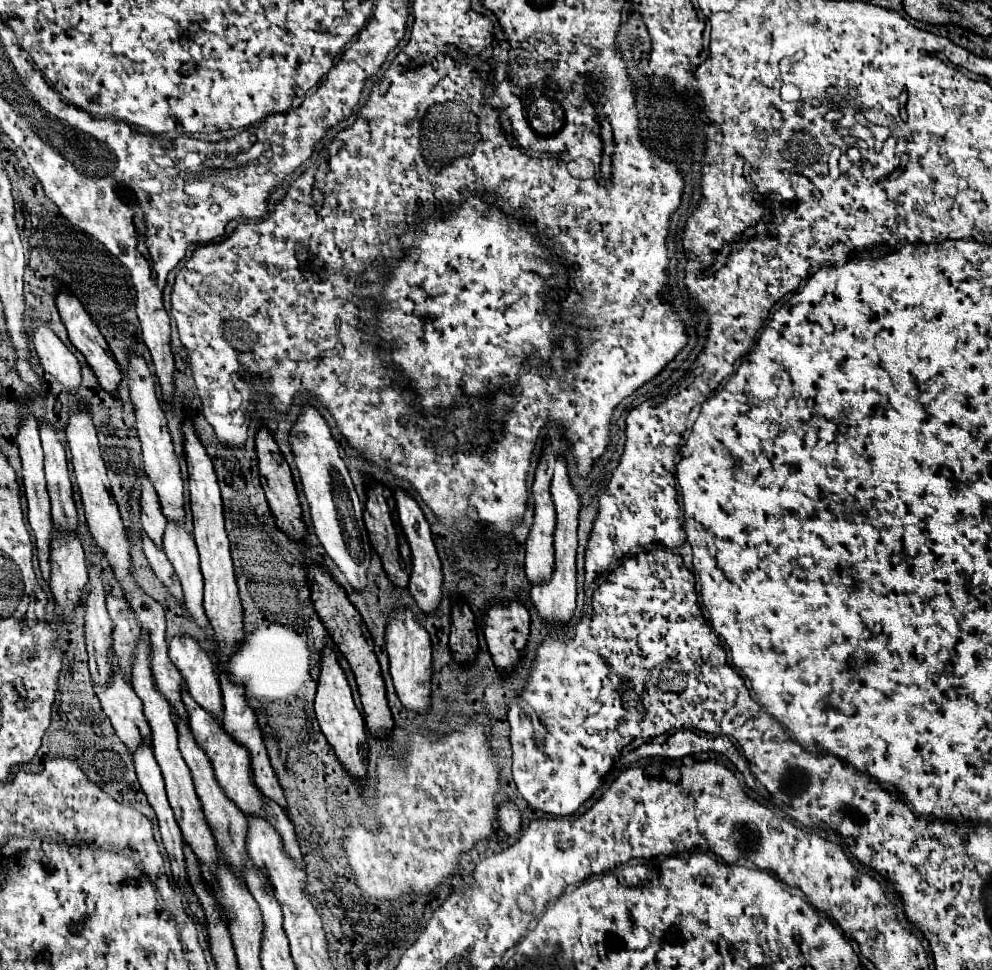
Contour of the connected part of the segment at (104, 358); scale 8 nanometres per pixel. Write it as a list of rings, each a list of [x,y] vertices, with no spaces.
[[[62,289],[56,301],[58,301],[58,311],[60,311],[60,317],[62,317],[64,325],[66,325],[66,329],[68,329],[68,337],[70,337],[72,345],[86,357],[86,363],[88,363],[90,369],[94,371],[100,387],[102,387],[108,395],[112,395],[112,397],[118,399],[118,385],[120,385],[120,381],[122,381],[122,371],[120,371],[116,359],[114,359],[108,343],[104,341],[102,333],[98,331],[98,327],[92,323],[90,315],[84,311],[84,307],[80,305],[80,301],[78,301],[72,293],[68,295],[68,293]]]

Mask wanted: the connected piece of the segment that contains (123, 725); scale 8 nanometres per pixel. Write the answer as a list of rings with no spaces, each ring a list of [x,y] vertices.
[[[110,653],[114,675],[108,687],[94,687],[102,703],[102,711],[110,719],[116,735],[128,747],[130,755],[138,743],[150,743],[150,725],[142,715],[142,701],[118,671],[118,659]]]

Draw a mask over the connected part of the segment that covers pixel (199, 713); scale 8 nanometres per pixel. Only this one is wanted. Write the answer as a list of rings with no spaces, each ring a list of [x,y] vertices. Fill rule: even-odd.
[[[184,689],[182,691],[182,701],[186,705],[188,711],[188,723],[190,729],[194,731],[194,739],[198,739],[198,745],[206,751],[206,755],[210,755],[210,763],[214,767],[214,775],[218,779],[218,783],[222,783],[222,791],[226,791],[226,795],[230,795],[230,799],[234,799],[234,805],[244,813],[244,815],[262,815],[262,819],[266,819],[268,823],[274,823],[274,827],[278,827],[278,835],[282,835],[282,843],[286,843],[286,853],[290,857],[294,857],[294,863],[298,863],[302,869],[306,869],[298,841],[296,841],[296,833],[294,833],[294,825],[290,823],[290,819],[286,817],[286,813],[280,809],[278,803],[266,799],[254,785],[252,781],[252,769],[250,769],[250,755],[248,751],[236,743],[224,729],[222,723],[218,719],[214,719],[208,711],[204,711]]]

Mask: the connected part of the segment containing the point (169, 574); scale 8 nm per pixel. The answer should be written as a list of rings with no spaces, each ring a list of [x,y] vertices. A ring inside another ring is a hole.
[[[142,531],[142,541],[144,541],[146,559],[148,559],[150,567],[152,567],[152,571],[154,571],[156,577],[168,587],[168,591],[172,593],[172,597],[174,597],[178,603],[184,605],[182,587],[180,587],[180,583],[178,583],[178,577],[176,577],[176,573],[174,573],[174,569],[172,569],[172,563],[170,563],[168,557],[166,557],[166,553],[164,553],[162,549],[158,549],[158,547],[150,541],[150,537],[144,535],[144,531]]]

